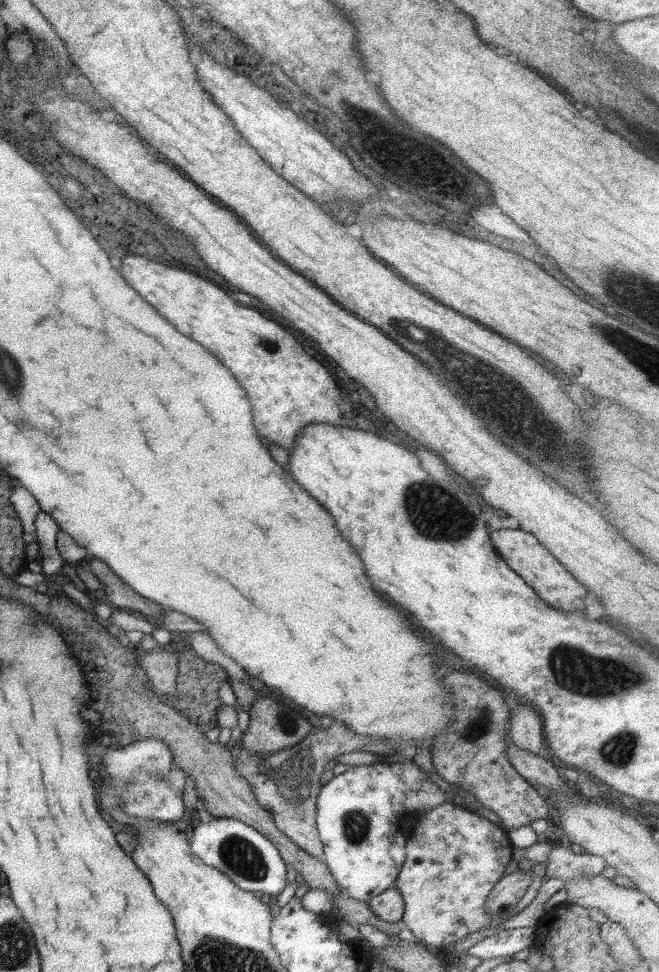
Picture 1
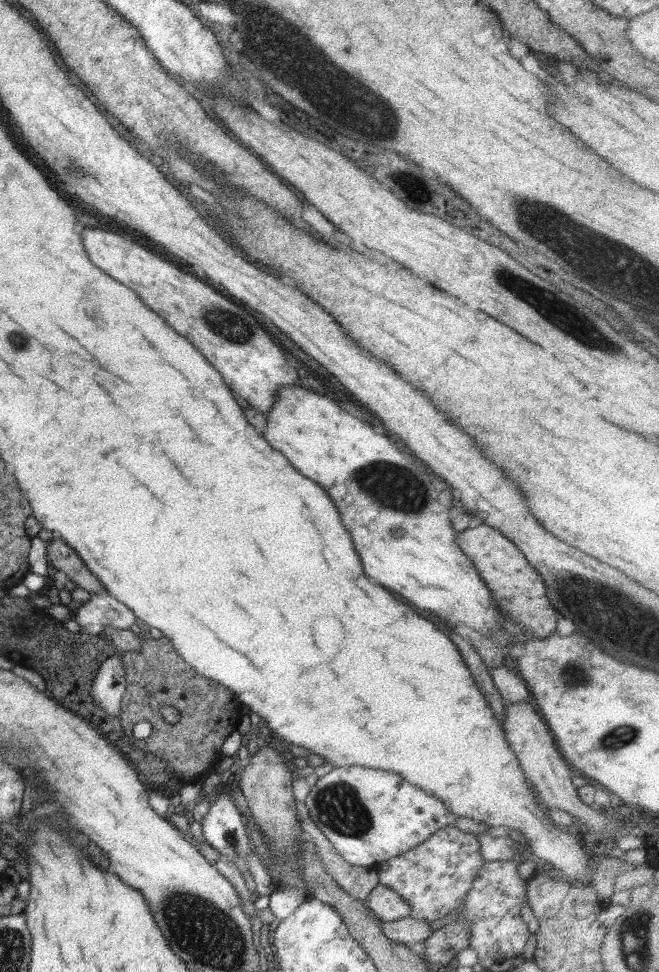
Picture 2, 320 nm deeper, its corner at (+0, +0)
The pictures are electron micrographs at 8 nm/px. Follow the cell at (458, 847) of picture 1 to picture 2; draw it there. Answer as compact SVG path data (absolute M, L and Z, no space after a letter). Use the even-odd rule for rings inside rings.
M452 825L433 832L425 842L404 854L380 862L374 870L378 882L390 889L410 906L409 917L439 925L443 916L452 912L473 886L475 873L483 866L479 857L477 836L464 834Z

